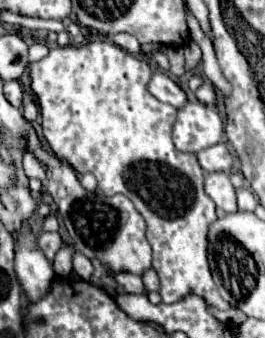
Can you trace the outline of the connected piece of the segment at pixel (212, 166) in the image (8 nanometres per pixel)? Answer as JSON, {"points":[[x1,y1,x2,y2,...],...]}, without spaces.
{"points":[[224,143,202,149,198,153,198,161,206,173,216,173,216,171,230,173,230,169,232,169,232,155]]}

